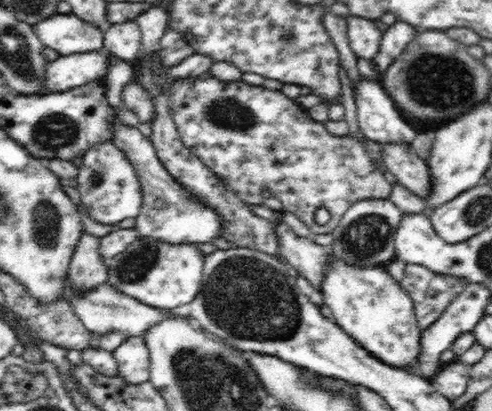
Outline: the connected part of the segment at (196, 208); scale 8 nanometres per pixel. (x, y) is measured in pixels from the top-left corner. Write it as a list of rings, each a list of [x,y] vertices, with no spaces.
[[[115,106],[111,107],[110,119],[111,142],[123,151],[123,154],[134,166],[138,180],[142,184],[142,206],[136,217],[137,237],[153,237],[155,240],[167,242],[211,242],[213,237],[223,236],[227,227],[225,216],[209,206],[201,196],[191,192],[183,182],[179,182],[159,161],[150,138],[143,137],[136,127],[123,126],[115,114]]]

